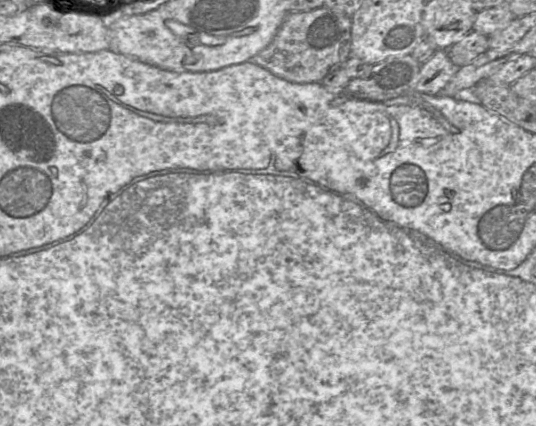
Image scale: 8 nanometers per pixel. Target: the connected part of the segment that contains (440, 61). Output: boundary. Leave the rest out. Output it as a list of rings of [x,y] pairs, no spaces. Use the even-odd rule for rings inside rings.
[[[438,48],[429,60],[421,64],[420,79],[415,90],[428,95],[440,95],[458,68],[447,50]]]

